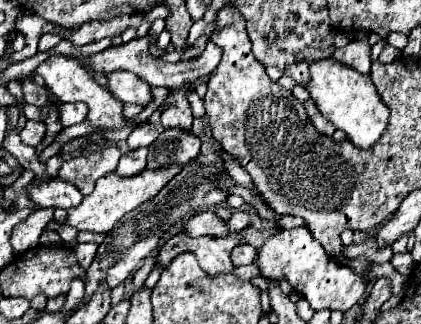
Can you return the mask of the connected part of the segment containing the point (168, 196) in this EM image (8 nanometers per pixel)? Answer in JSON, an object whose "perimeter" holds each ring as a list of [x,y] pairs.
{"perimeter":[[[189,84],[189,90],[187,90],[187,98],[189,98],[191,108],[193,108],[193,114],[195,114],[193,132],[197,132],[197,136],[203,140],[199,160],[191,162],[153,200],[145,202],[143,206],[139,206],[133,212],[129,212],[127,216],[123,216],[117,222],[117,226],[111,232],[107,232],[105,240],[97,248],[97,254],[95,254],[93,264],[87,268],[87,284],[85,284],[85,300],[83,302],[87,302],[93,296],[93,292],[99,286],[99,280],[107,280],[107,284],[111,288],[115,288],[117,284],[125,282],[133,274],[133,270],[141,264],[141,260],[147,258],[151,254],[151,250],[157,248],[163,232],[167,232],[169,226],[173,226],[177,222],[189,220],[189,216],[193,216],[195,212],[199,212],[201,206],[219,206],[221,202],[227,200],[227,194],[215,186],[217,178],[221,174],[225,174],[223,160],[213,150],[213,144],[203,134],[203,120],[201,120],[201,116],[205,114],[203,100],[197,96],[197,92],[191,88],[191,84]]]}

